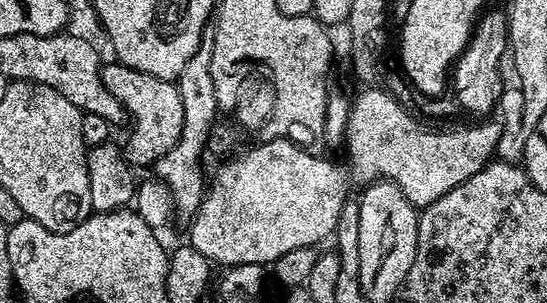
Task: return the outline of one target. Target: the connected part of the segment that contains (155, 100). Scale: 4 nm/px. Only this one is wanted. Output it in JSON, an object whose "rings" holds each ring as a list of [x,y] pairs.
{"rings":[[[115,60],[109,61],[108,66],[105,65],[100,71],[100,79],[108,94],[114,96],[114,100],[118,100],[121,106],[124,107],[124,112],[127,121],[132,121],[132,131],[128,134],[128,143],[123,143],[122,149],[125,158],[128,159],[129,167],[136,166],[149,167],[154,162],[158,161],[164,153],[170,152],[178,143],[179,137],[182,136],[182,96],[178,96],[178,88],[175,81],[167,78],[159,78],[158,76],[150,76],[146,72],[138,72],[129,66],[123,66]]]}

